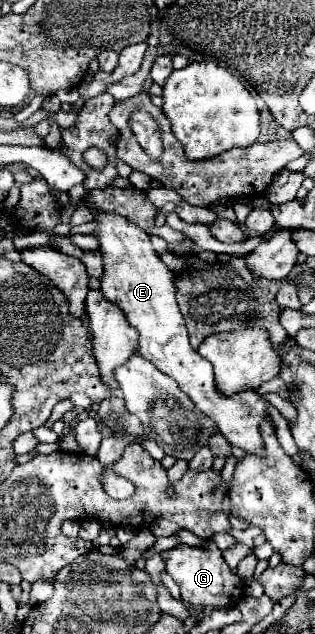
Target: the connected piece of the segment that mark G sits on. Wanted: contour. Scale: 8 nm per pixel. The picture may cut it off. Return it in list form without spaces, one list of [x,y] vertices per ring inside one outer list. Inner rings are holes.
[[[177,545],[169,551],[161,553],[167,573],[175,579],[175,583],[181,589],[181,599],[183,603],[189,605],[201,605],[201,607],[229,607],[239,601],[243,593],[243,581],[239,575],[235,575],[229,565],[225,563],[221,551],[211,545],[209,549],[199,549],[199,547],[189,547],[189,545]]]

